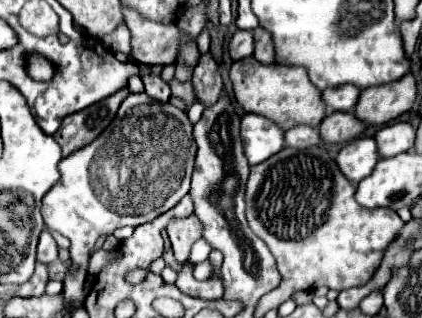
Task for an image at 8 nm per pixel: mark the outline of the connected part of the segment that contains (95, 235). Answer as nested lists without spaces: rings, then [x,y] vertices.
[[[129,93],[117,111],[117,117],[103,131],[103,135],[99,135],[91,145],[59,161],[61,177],[43,197],[41,215],[49,229],[65,235],[71,241],[71,261],[77,271],[67,271],[65,279],[77,283],[85,281],[89,257],[101,235],[109,235],[119,227],[137,227],[141,223],[149,223],[175,207],[187,195],[195,163],[195,141],[191,129],[193,125],[189,123],[185,111],[169,103],[159,103],[147,93]]]

